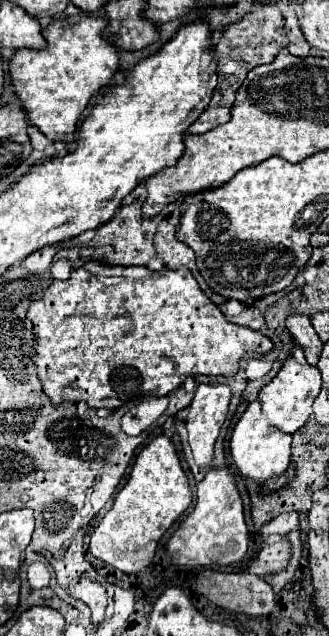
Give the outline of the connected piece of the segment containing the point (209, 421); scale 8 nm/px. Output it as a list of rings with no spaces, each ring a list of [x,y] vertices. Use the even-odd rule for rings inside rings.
[[[201,383],[195,391],[185,423],[189,445],[199,467],[209,467],[213,463],[213,445],[225,421],[229,399],[231,389],[227,385]]]

